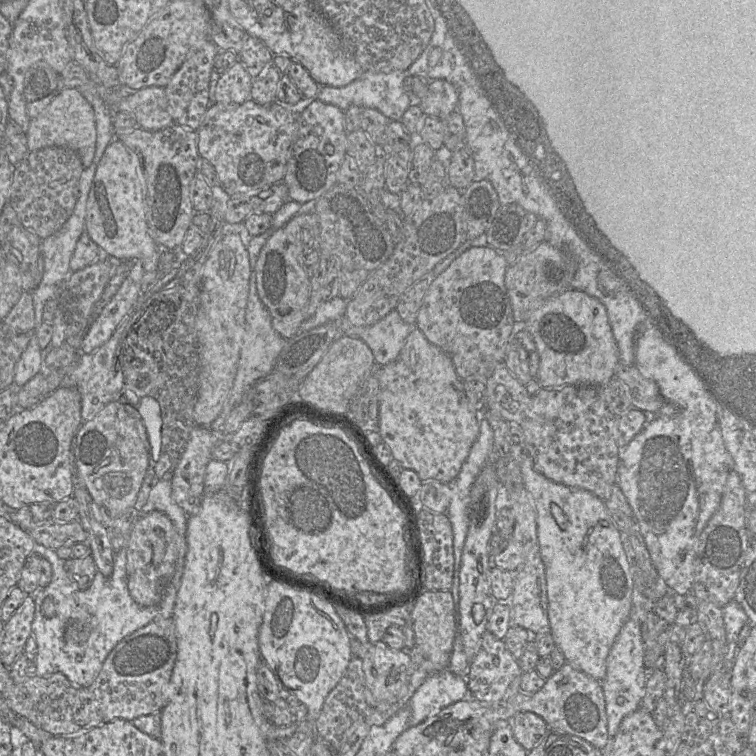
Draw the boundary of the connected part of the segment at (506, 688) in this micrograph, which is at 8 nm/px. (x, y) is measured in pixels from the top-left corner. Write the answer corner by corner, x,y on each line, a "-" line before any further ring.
486,631
480,641
477,654
469,666
467,687
471,696
486,703
497,703
520,692
523,675
518,661
512,656
503,640

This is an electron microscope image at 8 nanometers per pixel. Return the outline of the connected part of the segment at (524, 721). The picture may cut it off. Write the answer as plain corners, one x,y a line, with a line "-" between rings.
520,712
511,721
514,738
527,752
539,745
549,731
547,723
533,712

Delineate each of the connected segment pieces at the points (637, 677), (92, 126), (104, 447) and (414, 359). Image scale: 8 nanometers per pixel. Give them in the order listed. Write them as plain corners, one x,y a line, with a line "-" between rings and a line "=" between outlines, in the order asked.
631,612
618,634
606,662
606,676
600,681
606,706
607,725
609,737
614,737
621,721
628,714
641,707
646,692
646,681
649,671
644,664
644,642
641,624
636,613
=
65,88
59,91
39,116
30,120
27,130
29,152
46,147
66,147
79,155
84,168
89,167
94,159
96,140
97,132
93,107
76,88
=
108,403
92,420
80,427
74,439
73,454
75,476
90,493
103,524
111,525
117,517
134,505
149,466
150,444
141,414
128,403
=
413,328
398,357
383,366
379,388
379,434
389,447
392,458
402,469
414,471
420,480
450,484
458,476
479,434
480,412
469,402
463,380
456,373
449,355
430,343

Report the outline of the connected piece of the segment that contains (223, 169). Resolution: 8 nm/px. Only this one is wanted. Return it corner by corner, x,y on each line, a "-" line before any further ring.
252,99
231,105
216,102
208,107
199,128
195,130
199,154
214,166
221,186
230,196
269,187
283,181
289,150
298,129
299,115
293,105
278,101
269,105
258,104

